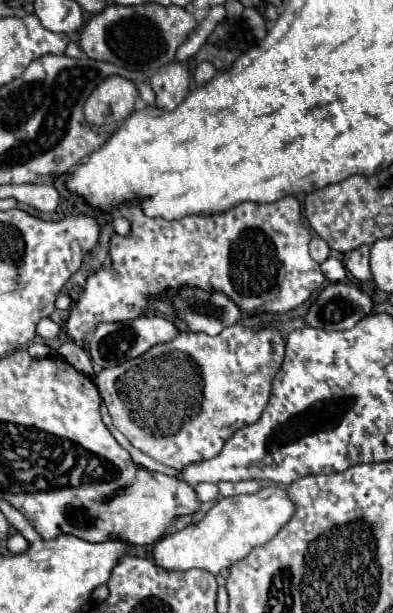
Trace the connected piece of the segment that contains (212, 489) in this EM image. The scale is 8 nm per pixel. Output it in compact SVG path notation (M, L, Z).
M202 482L202 484L196 484L194 490L202 502L214 502L218 498L218 486L216 484Z

